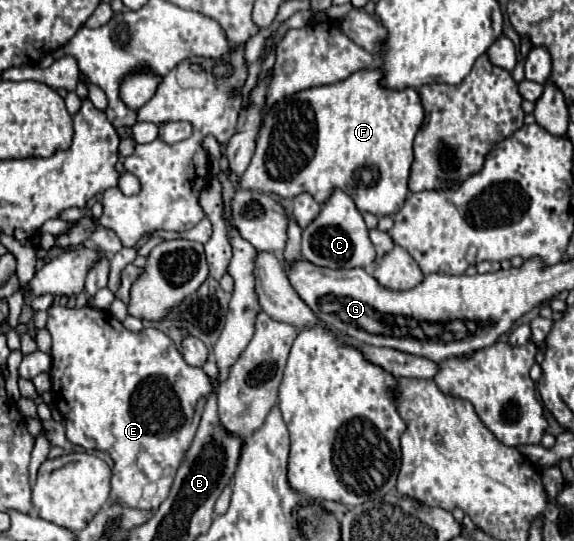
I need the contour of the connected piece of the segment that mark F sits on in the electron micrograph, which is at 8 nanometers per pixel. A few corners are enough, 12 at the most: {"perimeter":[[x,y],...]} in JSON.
{"perimeter":[[381,68],[265,116],[247,190],[391,216],[409,194],[415,88]]}

